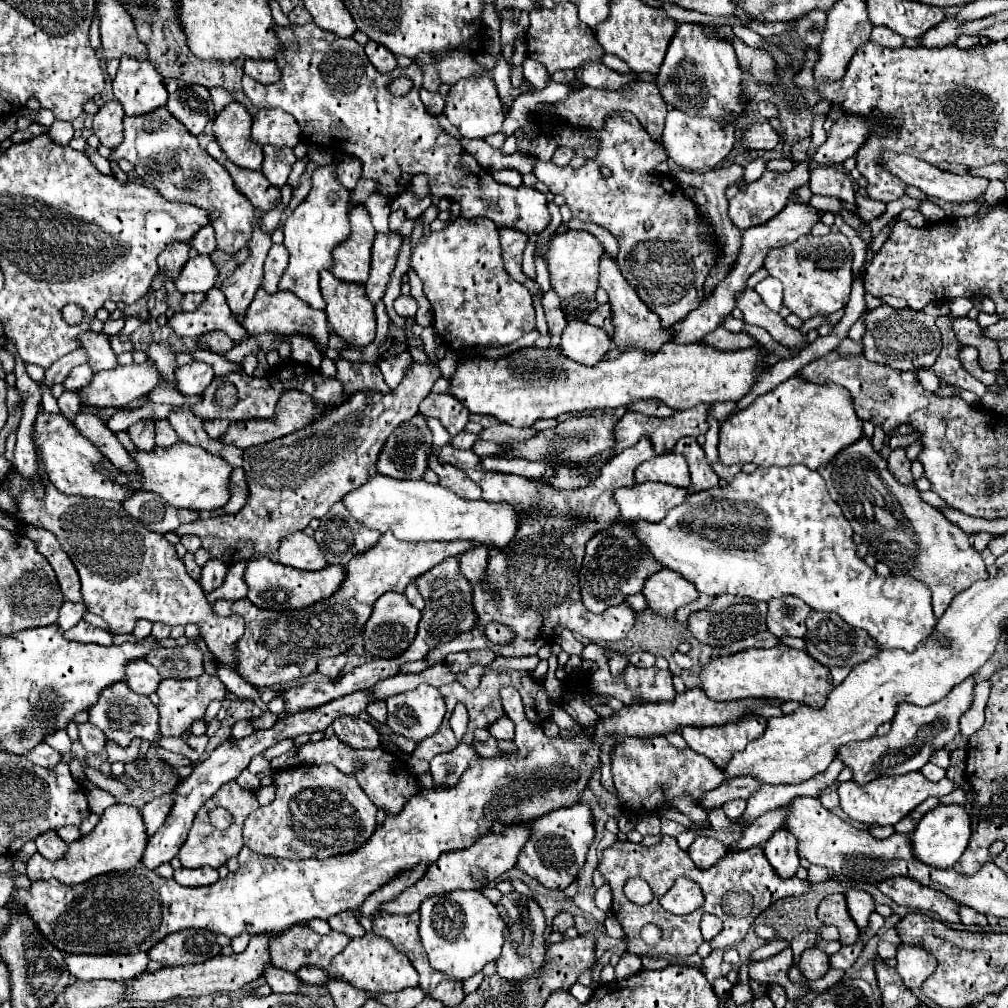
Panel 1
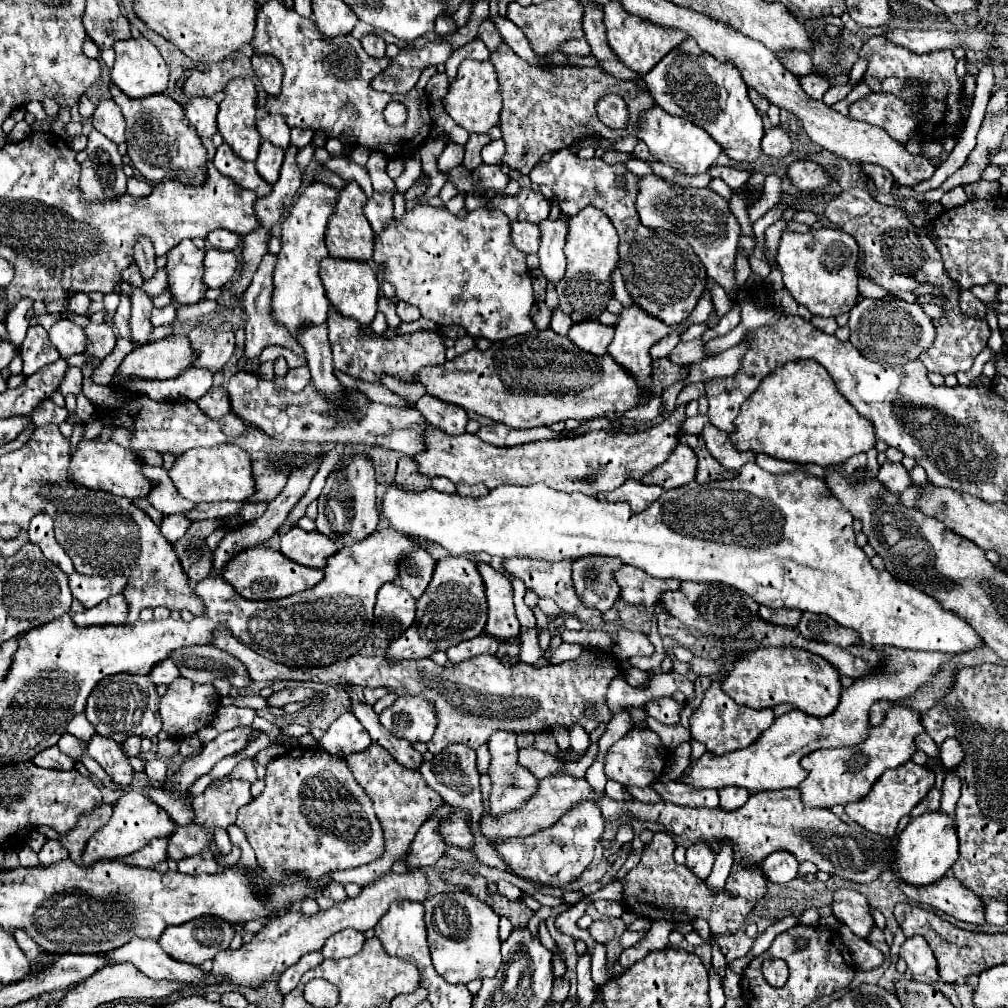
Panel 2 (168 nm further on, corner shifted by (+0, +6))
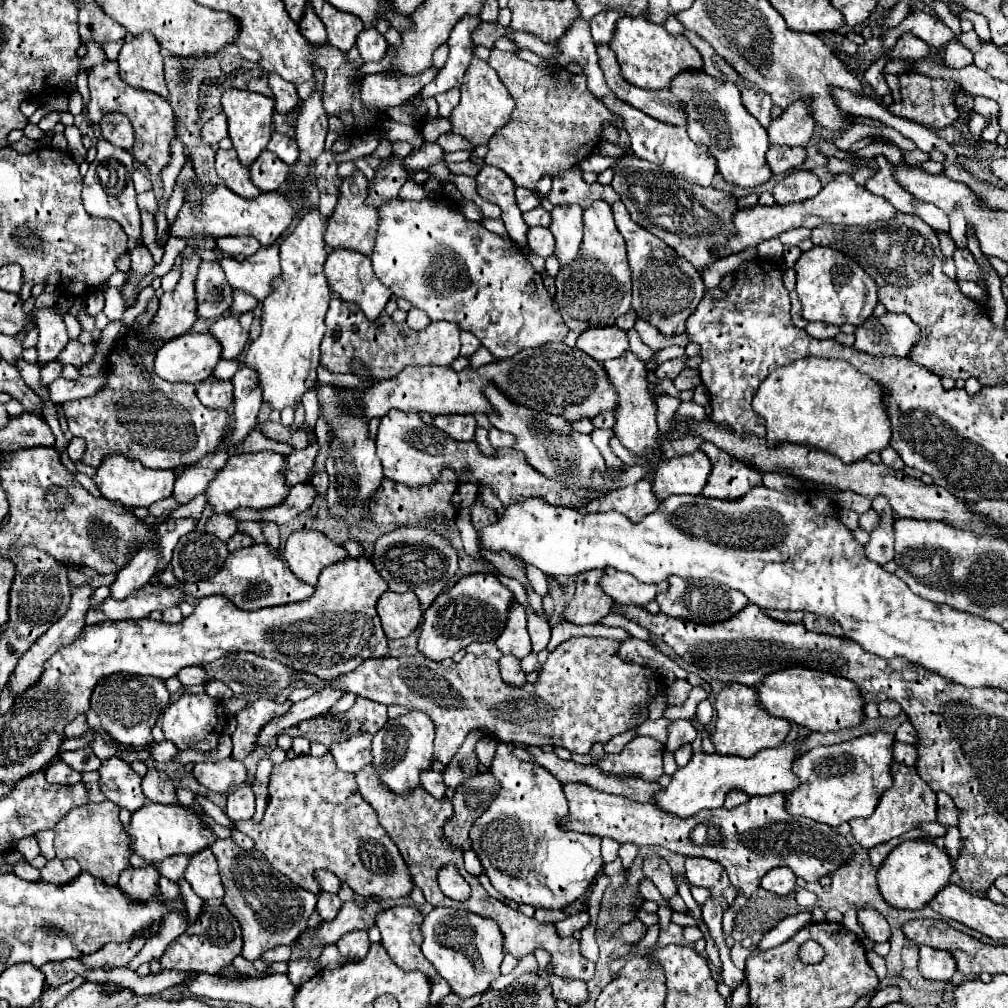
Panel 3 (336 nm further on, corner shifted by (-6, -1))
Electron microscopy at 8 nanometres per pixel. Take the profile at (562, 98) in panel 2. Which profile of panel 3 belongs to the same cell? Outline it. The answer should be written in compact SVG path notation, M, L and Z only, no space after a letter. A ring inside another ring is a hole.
M496 48L490 50L488 64L498 72L516 100L516 108L510 122L488 140L484 162L506 172L520 188L536 190L542 176L554 178L560 170L570 170L594 152L602 138L602 122L612 120L622 128L622 120L612 116L608 108L588 92L584 74L572 74L558 64L534 66L512 52L500 52Z

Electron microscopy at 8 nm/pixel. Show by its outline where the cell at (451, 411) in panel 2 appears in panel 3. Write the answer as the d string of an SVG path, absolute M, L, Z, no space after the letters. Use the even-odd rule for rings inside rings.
M436 416L434 418L434 426L444 430L446 434L450 434L456 440L472 440L474 438L474 430L476 430L476 420L474 416Z

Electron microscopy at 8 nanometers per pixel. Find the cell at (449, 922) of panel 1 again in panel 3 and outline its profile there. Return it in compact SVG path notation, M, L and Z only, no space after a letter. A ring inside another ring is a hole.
M434 908L424 916L420 930L424 936L424 956L434 964L436 972L450 984L452 992L460 998L470 998L478 992L484 992L490 986L490 982L500 976L504 952L502 934L496 922L490 922L488 918L464 910Z

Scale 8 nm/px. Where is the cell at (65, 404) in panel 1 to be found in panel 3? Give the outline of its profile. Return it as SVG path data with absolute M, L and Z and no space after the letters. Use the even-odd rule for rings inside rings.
M77 472L75 475L75 479L86 489L89 493L91 493L95 497L101 497L101 493L95 485L94 481L88 477L87 475Z

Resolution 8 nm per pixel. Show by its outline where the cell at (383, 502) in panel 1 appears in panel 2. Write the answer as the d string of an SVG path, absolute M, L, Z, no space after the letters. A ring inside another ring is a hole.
M746 463L744 467L740 467L738 475L734 479L722 479L722 481L710 481L710 483L702 483L698 485L698 481L690 481L684 487L676 487L676 489L668 489L660 499L656 499L646 511L642 513L634 513L630 511L628 503L612 503L606 499L598 499L592 495L582 495L582 493L562 493L556 489L550 489L546 485L498 485L496 489L492 489L488 495L478 497L478 499L470 499L470 497L462 497L458 493L444 493L438 491L434 487L424 489L424 491L408 491L404 487L400 487L398 483L390 483L386 485L384 497L382 497L382 507L380 513L390 521L390 525L400 531L400 533L408 533L408 535L418 535L424 537L432 543L442 545L444 549L450 551L450 555L454 557L470 557L472 553L488 553L488 555L496 555L500 559L510 559L510 557L532 557L532 559L546 559L546 561L560 561L560 559L578 559L584 555L608 555L608 557L620 557L624 563L634 565L644 569L646 573L658 577L658 579L678 579L678 581L694 581L694 583L724 583L724 585L732 585L744 593L748 593L756 603L760 605L768 605L768 607L786 607L786 609L798 609L798 611L810 611L810 613L824 613L830 615L832 619L836 619L840 625L850 627L854 631L860 633L862 643L864 645L894 645L900 649L912 649L912 651L938 651L938 653L966 653L970 649L978 649L982 647L982 639L978 637L978 633L958 615L944 611L936 599L930 599L930 595L910 587L904 581L898 581L896 577L892 577L888 571L880 573L878 569L874 569L870 565L870 559L864 555L864 551L856 545L854 541L854 531L852 531L852 521L854 517L842 507L842 503L828 491L824 479L810 475L804 465L798 465L796 471L792 473L784 473L784 475L772 475L768 471L764 471L762 467L758 467L756 463Z

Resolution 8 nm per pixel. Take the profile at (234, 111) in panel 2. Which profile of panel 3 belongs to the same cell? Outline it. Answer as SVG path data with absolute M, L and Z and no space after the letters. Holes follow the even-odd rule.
M226 90L222 94L222 110L228 118L228 132L230 140L234 144L234 150L238 152L238 160L242 166L250 166L258 158L262 150L266 150L266 144L272 136L272 112L274 112L274 100L256 92L246 90Z

